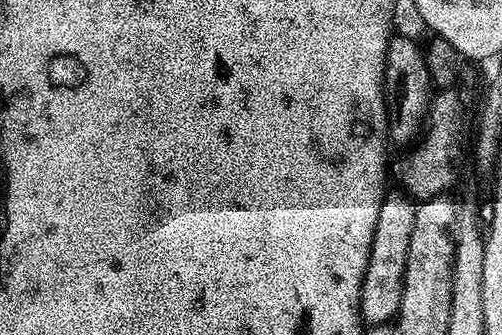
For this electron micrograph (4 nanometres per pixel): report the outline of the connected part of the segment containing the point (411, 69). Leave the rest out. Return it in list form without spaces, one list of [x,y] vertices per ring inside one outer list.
[[[391,35],[382,86],[386,93],[386,130],[391,141],[409,145],[419,139],[430,109],[432,85],[423,45],[412,37]]]

